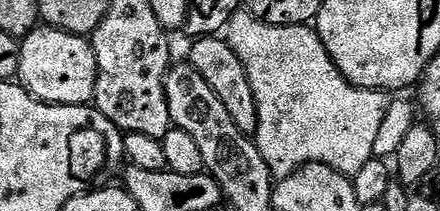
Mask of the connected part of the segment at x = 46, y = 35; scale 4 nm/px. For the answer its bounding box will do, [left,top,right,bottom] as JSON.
[18,26,97,105]

